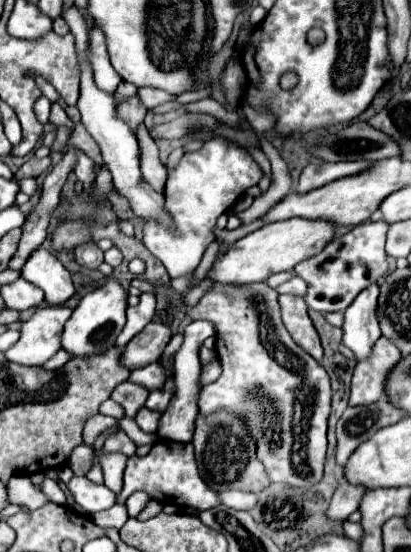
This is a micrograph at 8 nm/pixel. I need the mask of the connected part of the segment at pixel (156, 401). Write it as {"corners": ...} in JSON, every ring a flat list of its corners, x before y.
{"corners":[[167,380,165,386,163,386,163,390,153,390,153,392,149,392,149,398,147,398,147,402,145,402,145,408,155,410,155,412,163,412,163,410,167,408,167,402,171,400,173,390,175,390,173,380]]}

